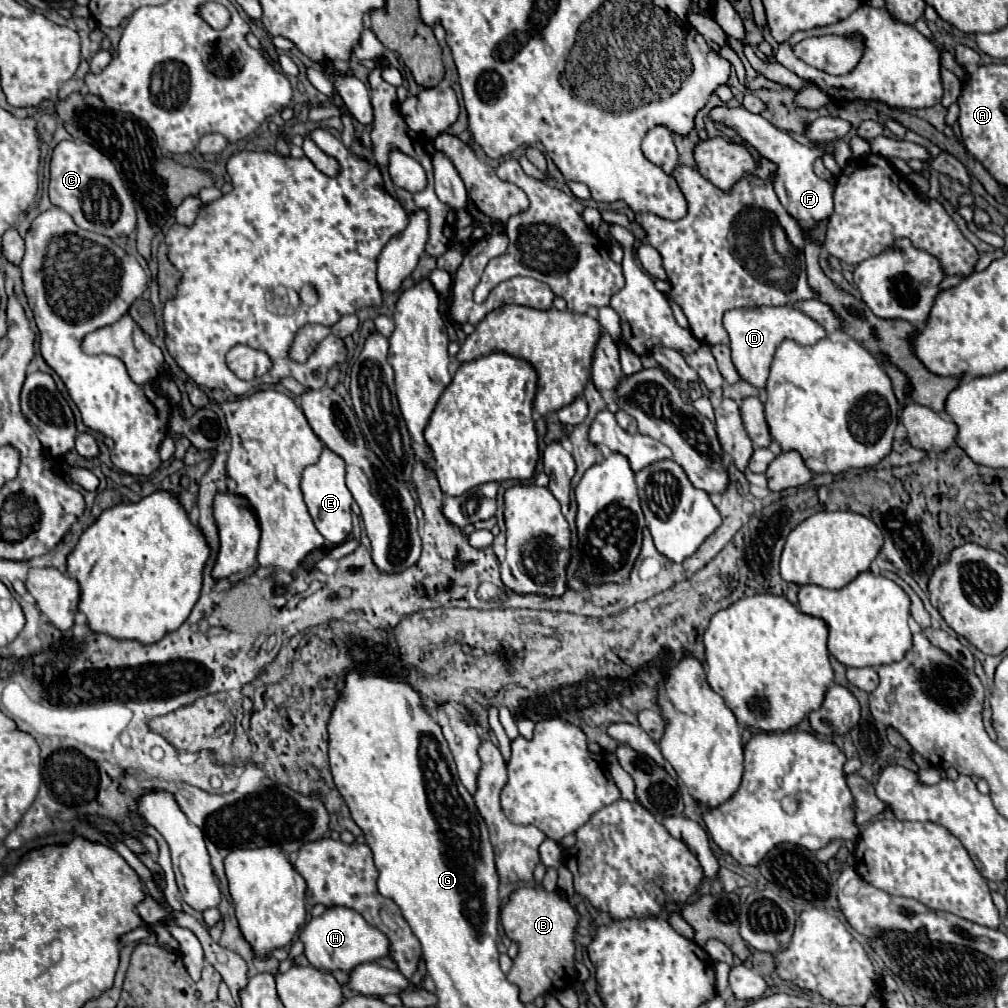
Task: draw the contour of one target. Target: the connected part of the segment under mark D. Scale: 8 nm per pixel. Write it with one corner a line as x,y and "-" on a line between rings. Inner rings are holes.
795,306
735,308
723,316
723,326
731,338
731,356
739,376
757,388
765,386
773,362
773,354
785,338
791,338
803,346
815,344
821,338
825,338
823,326
819,326
813,318
809,318
807,314
803,314
803,310

